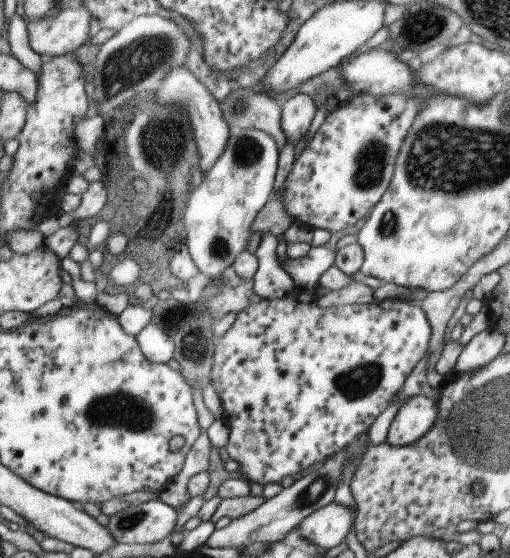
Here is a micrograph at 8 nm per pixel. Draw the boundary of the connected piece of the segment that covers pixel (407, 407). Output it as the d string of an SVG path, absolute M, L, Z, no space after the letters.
M424 395L410 397L395 415L387 435L387 441L394 446L412 445L422 438L436 419L437 402Z

